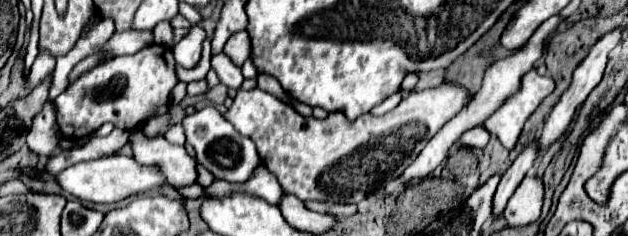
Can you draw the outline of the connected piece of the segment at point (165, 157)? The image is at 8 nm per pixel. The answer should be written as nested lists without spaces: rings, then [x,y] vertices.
[[[142,131],[130,135],[134,159],[140,165],[160,167],[162,175],[174,187],[192,185],[196,181],[196,159],[192,159],[184,147],[172,145],[166,137],[148,139]]]

